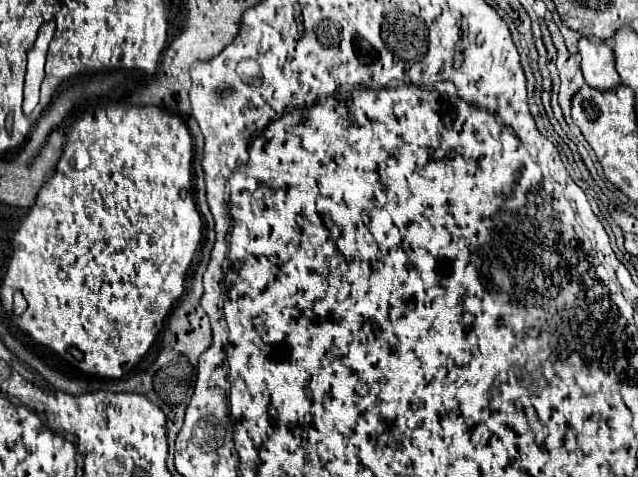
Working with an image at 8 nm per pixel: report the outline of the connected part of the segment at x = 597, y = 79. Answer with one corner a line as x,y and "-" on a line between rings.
582,38
578,50
582,56
582,74
588,86
608,92
622,84
614,66
614,54
610,46
606,46
604,42
594,44
588,38

